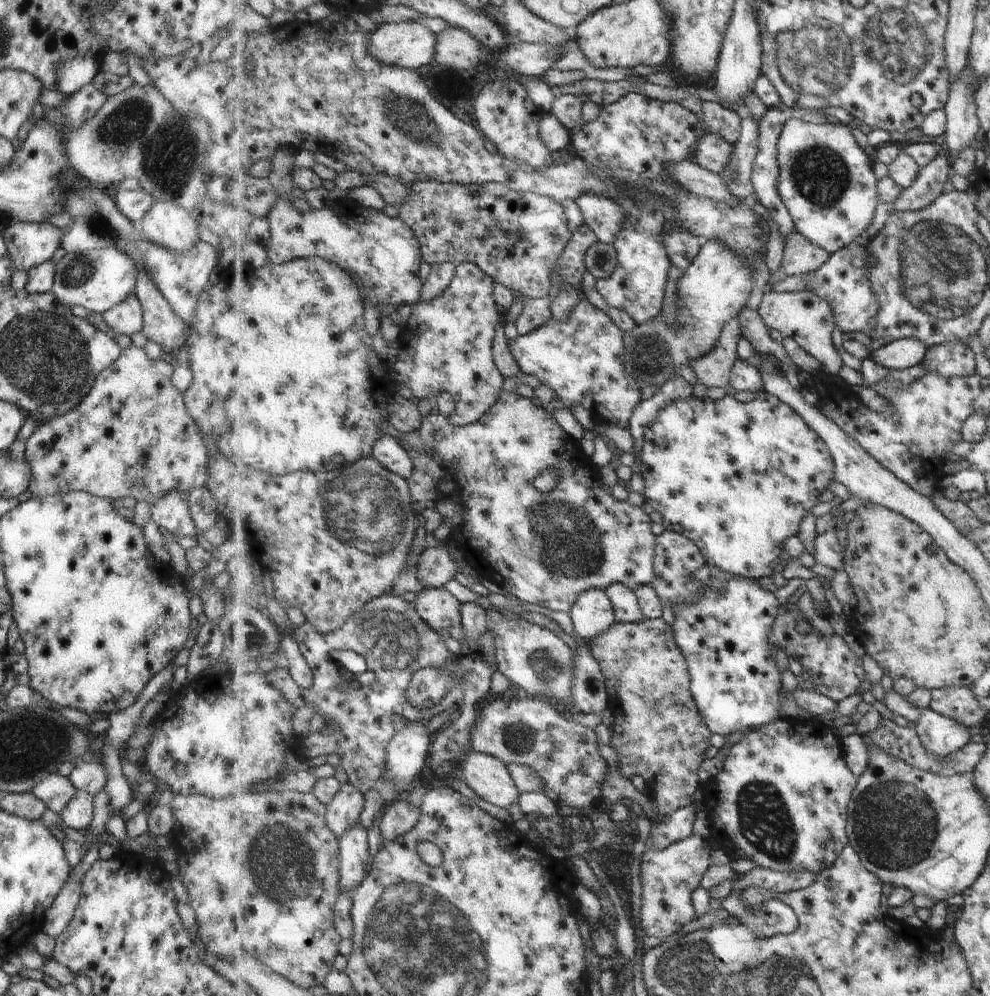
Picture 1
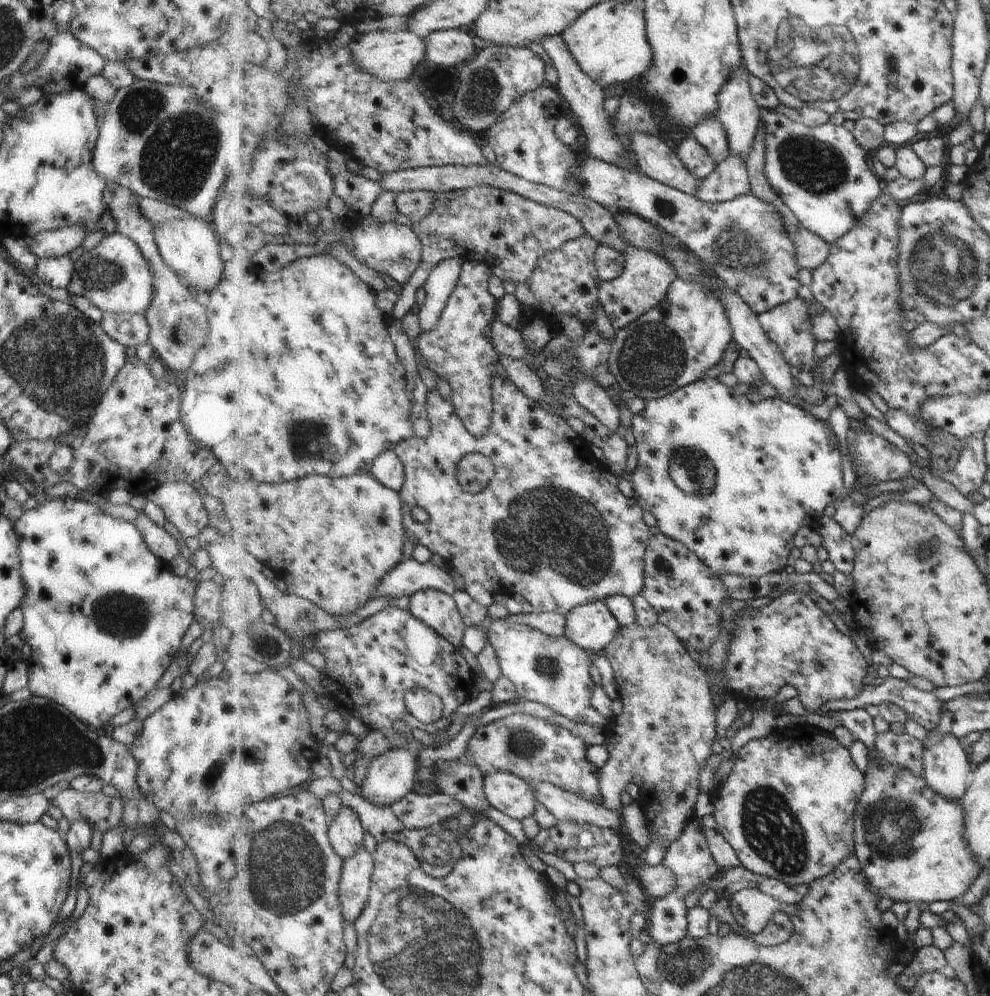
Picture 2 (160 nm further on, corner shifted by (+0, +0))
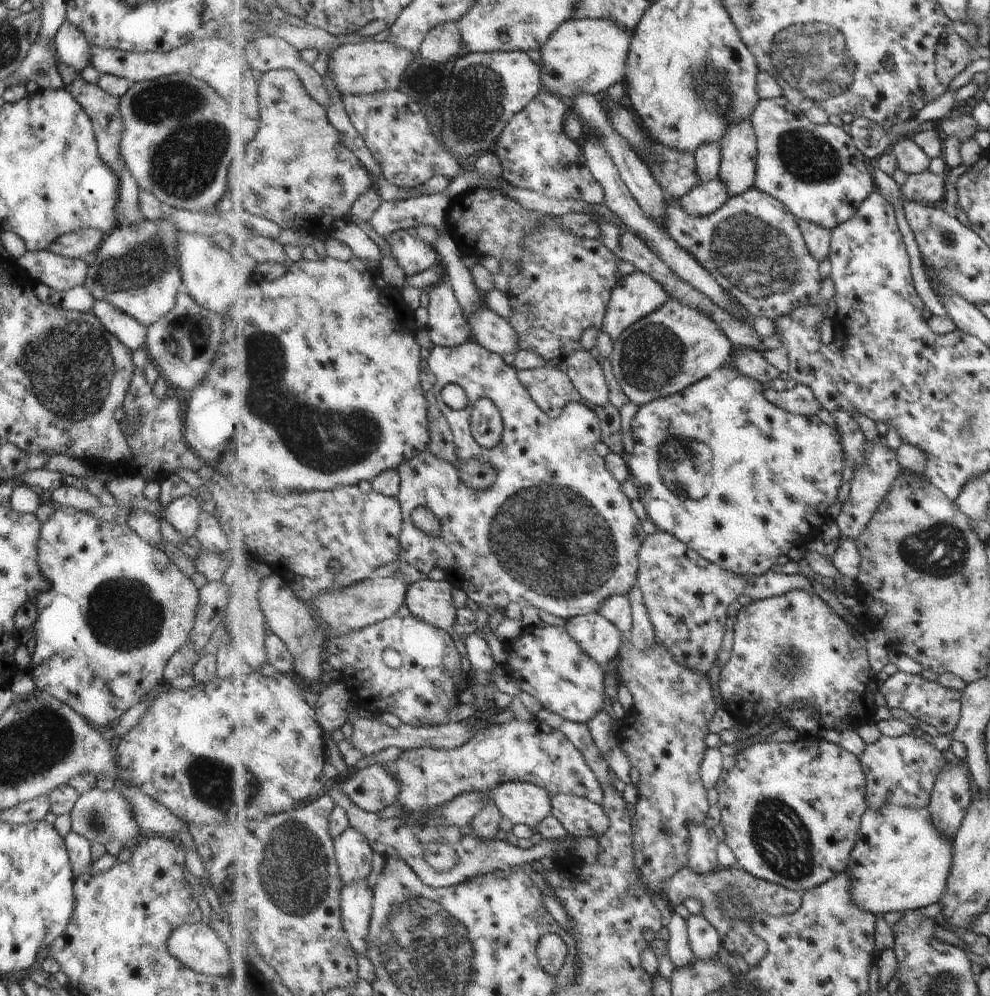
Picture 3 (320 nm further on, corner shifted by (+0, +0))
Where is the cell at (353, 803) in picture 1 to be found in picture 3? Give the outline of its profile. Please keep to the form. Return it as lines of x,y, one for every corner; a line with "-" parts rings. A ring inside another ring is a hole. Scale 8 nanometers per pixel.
351,826
333,840
344,884
365,880
373,870
373,850
365,834

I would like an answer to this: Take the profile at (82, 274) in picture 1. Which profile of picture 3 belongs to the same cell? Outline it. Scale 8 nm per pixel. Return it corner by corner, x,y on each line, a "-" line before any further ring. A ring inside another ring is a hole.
141,220
139,224
118,225
104,234
101,244
95,250
95,260
87,265
83,286
94,300
105,300
115,309
137,320
145,327
163,316
175,300
177,290
181,289
181,276
177,270
177,256
175,256
175,242
177,242
177,228
173,222
164,222
160,229
158,222

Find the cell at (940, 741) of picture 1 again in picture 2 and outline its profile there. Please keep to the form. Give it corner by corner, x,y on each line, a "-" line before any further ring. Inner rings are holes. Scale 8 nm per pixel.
939,728
929,731
927,740
923,741
925,746
924,778
929,782
929,786
933,788
933,792
937,792
943,798
951,798
951,800
963,799
965,792
969,789
973,776
973,766
969,762
969,751
961,746
959,736
953,736
951,732
943,733

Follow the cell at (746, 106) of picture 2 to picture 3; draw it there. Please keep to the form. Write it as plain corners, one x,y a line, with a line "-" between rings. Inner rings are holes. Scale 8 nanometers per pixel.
751,118
733,124
721,141
721,178
731,197
756,188
758,139

